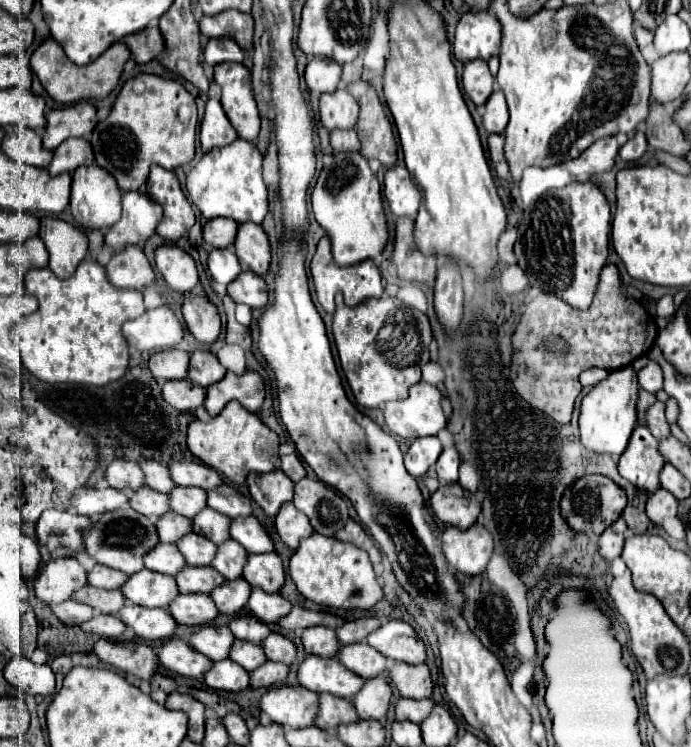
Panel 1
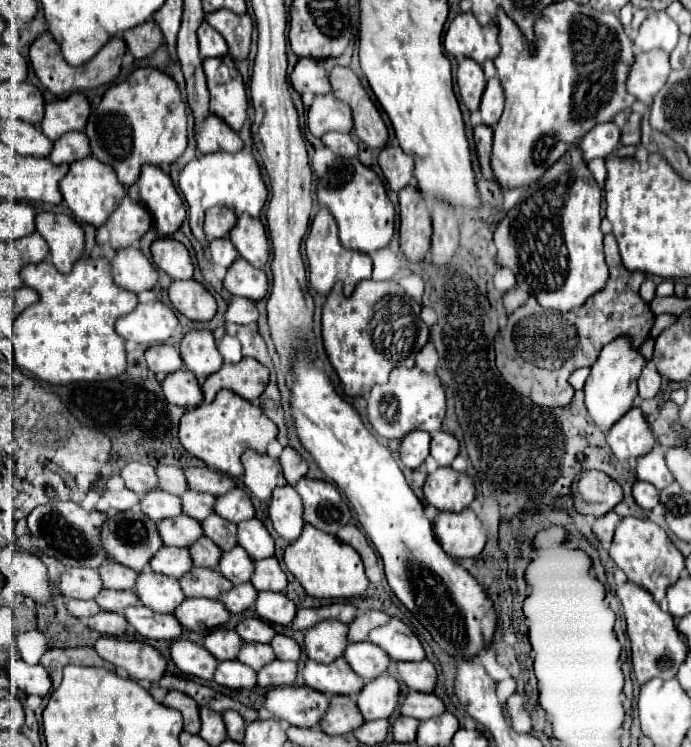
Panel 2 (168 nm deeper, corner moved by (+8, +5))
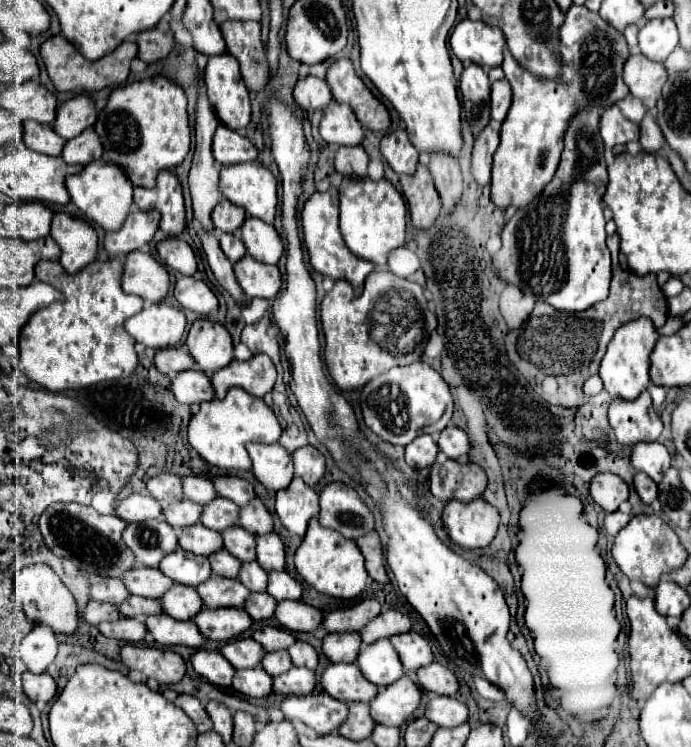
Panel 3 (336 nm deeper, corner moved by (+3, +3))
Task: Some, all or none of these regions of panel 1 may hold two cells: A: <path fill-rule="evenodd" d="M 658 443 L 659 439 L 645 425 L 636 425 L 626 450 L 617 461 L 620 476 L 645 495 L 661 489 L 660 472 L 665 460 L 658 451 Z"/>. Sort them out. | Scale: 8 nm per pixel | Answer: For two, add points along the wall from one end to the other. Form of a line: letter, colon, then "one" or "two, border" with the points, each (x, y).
A: one

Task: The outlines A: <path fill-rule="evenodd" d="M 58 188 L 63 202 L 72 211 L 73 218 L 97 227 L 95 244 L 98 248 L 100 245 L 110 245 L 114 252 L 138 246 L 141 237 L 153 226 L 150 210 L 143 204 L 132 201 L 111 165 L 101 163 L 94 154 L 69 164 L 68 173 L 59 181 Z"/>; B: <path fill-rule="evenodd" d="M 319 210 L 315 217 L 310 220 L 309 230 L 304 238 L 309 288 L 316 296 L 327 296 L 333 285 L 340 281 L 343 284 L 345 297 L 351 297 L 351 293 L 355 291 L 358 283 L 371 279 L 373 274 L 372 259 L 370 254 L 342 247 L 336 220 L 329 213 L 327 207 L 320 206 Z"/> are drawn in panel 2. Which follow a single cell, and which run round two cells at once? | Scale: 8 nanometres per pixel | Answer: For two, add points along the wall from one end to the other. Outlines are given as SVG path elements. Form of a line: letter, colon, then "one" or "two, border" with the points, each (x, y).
A: two, border (126, 196), (112, 212), (97, 228)
B: one

